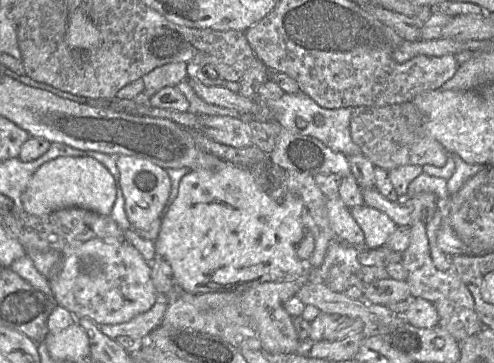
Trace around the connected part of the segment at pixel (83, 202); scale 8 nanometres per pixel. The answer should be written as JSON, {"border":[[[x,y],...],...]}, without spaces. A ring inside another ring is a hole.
{"border":[[[57,157],[41,165],[21,196],[25,212],[44,216],[68,207],[79,207],[109,215],[116,199],[114,178],[105,166],[91,157]]]}

